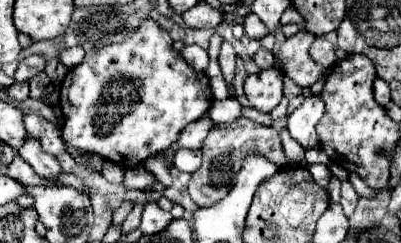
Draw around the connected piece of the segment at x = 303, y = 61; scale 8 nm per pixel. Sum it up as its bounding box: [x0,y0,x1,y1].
[278,29,328,87]

